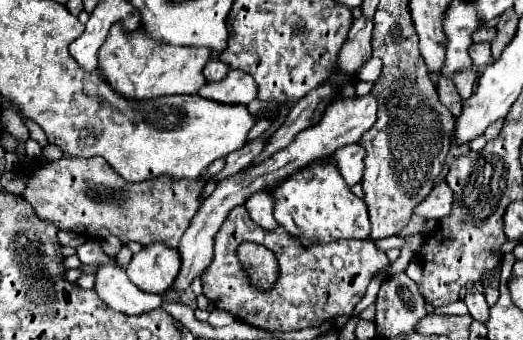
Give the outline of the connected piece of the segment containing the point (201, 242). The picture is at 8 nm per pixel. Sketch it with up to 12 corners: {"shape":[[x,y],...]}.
{"shape":[[374,94],[336,98],[322,120],[250,172],[222,180],[178,250],[176,290],[210,260],[234,206],[354,144],[376,122]]}

